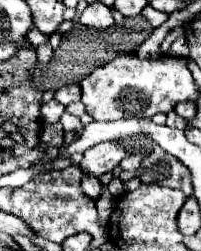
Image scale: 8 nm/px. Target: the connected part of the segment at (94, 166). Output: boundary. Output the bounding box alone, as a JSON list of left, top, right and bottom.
[81,141,131,177]

